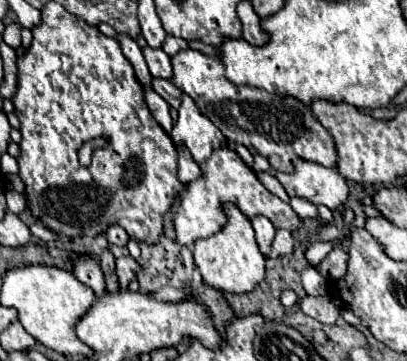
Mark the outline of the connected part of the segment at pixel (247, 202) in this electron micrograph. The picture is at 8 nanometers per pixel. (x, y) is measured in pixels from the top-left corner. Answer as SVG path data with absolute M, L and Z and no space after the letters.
M227 147L215 149L213 155L201 163L201 169L205 171L205 175L199 181L189 183L185 187L185 191L181 193L179 211L175 213L175 219L173 219L173 227L175 227L175 235L177 235L175 241L179 245L191 247L197 239L217 233L225 223L225 215L221 211L221 203L225 203L225 201L235 203L249 219L253 219L257 215L267 217L277 229L283 227L287 231L293 231L299 227L301 219L295 215L295 211L287 203L283 203L279 197L269 193L263 187L263 183L257 179L255 171L251 167L247 167L235 151L231 151Z

